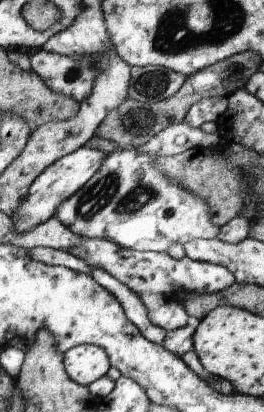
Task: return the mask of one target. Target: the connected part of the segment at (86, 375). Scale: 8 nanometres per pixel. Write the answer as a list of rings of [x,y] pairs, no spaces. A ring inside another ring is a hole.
[[[77,345],[65,352],[68,375],[77,384],[88,387],[107,374],[111,365],[108,352],[97,345]]]

